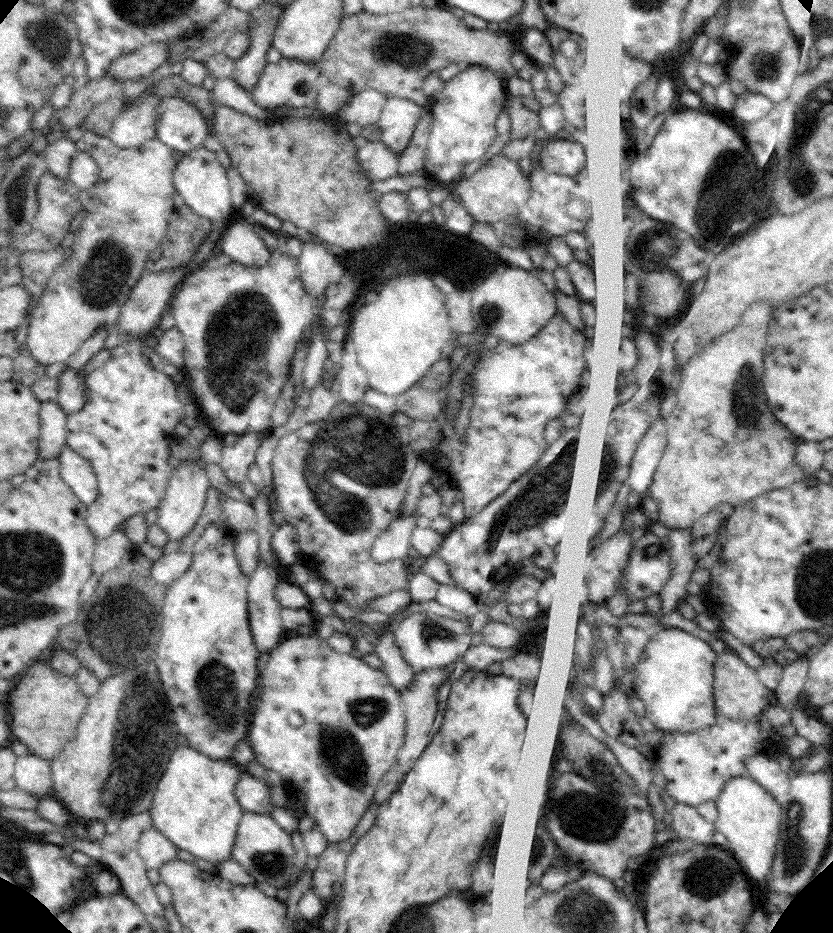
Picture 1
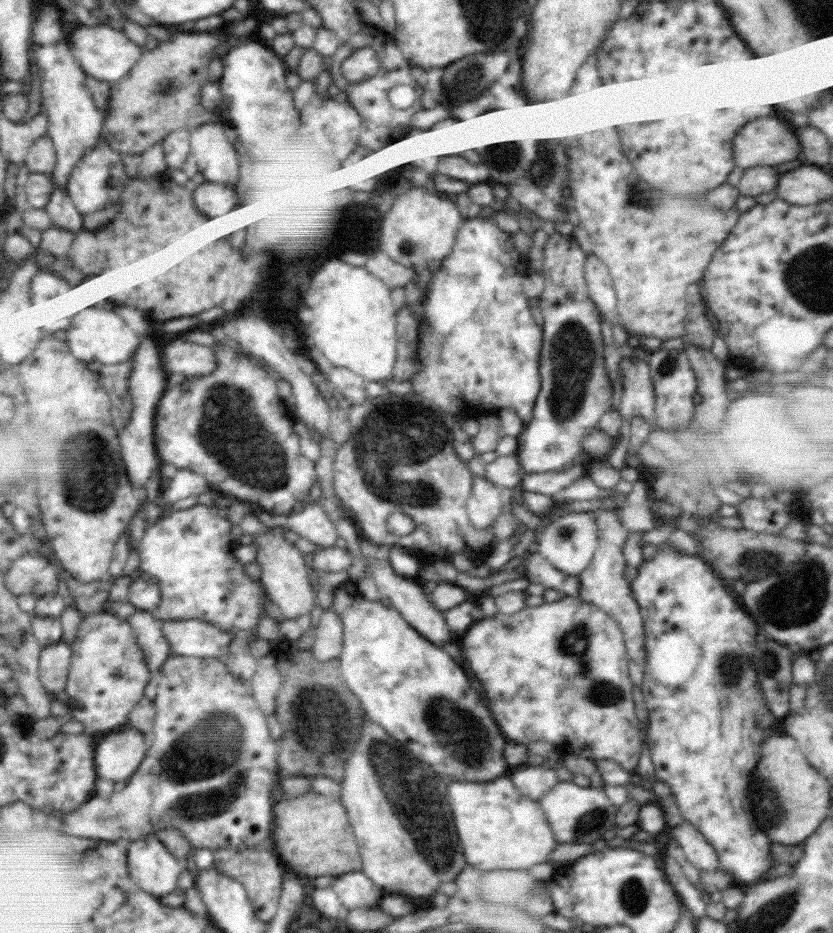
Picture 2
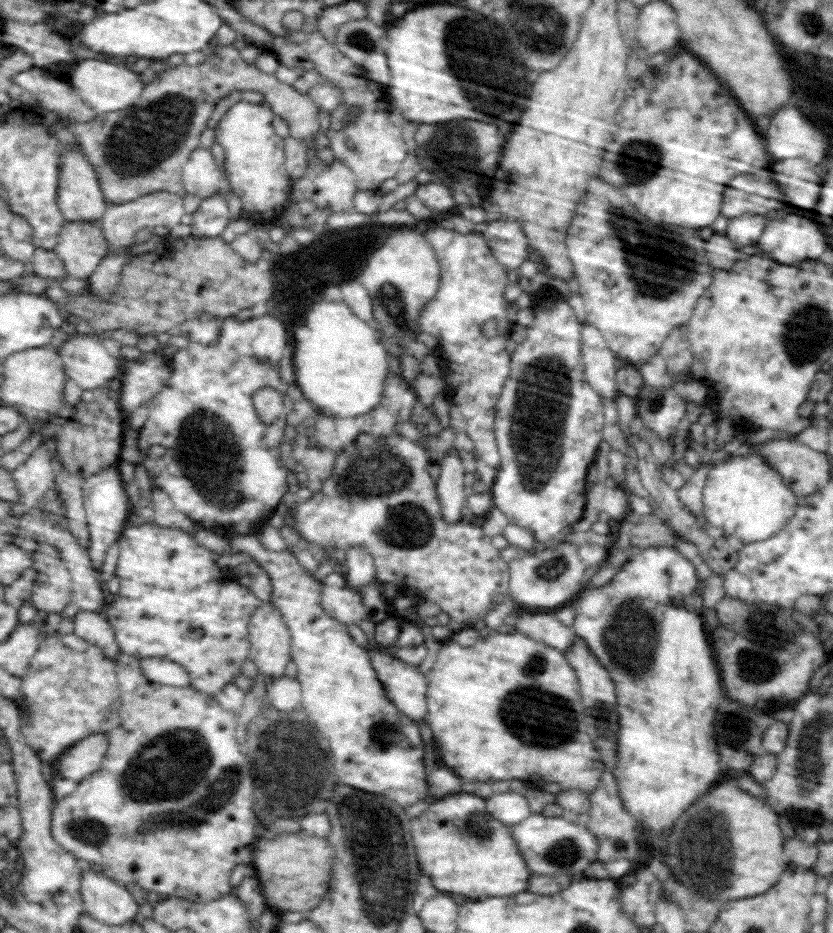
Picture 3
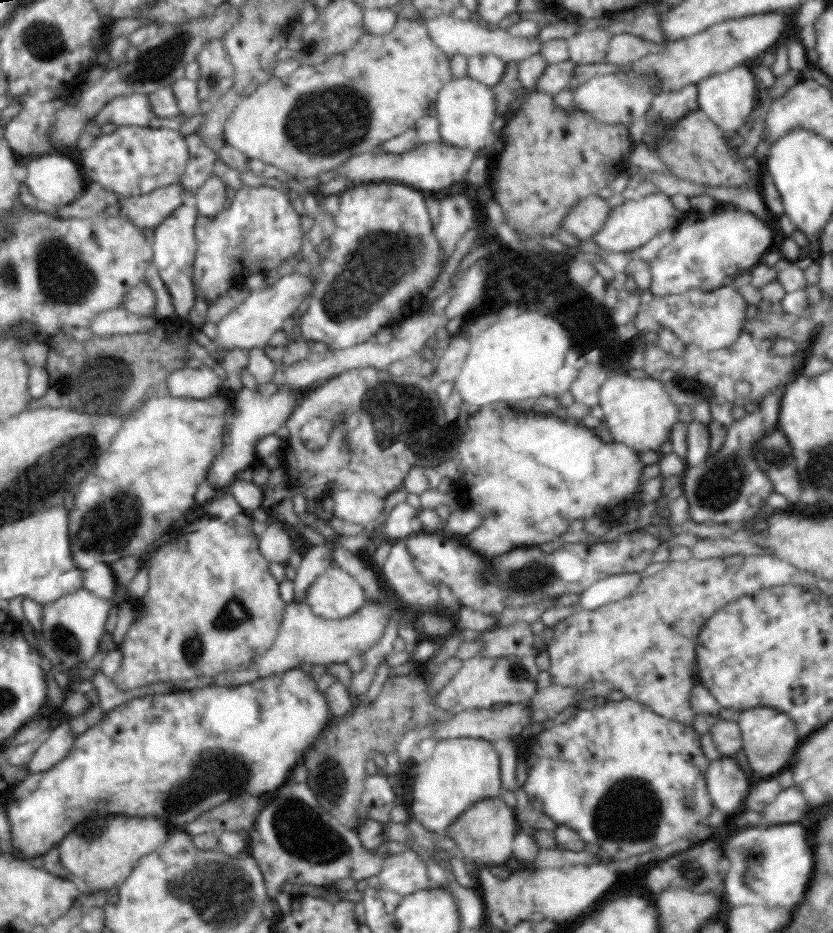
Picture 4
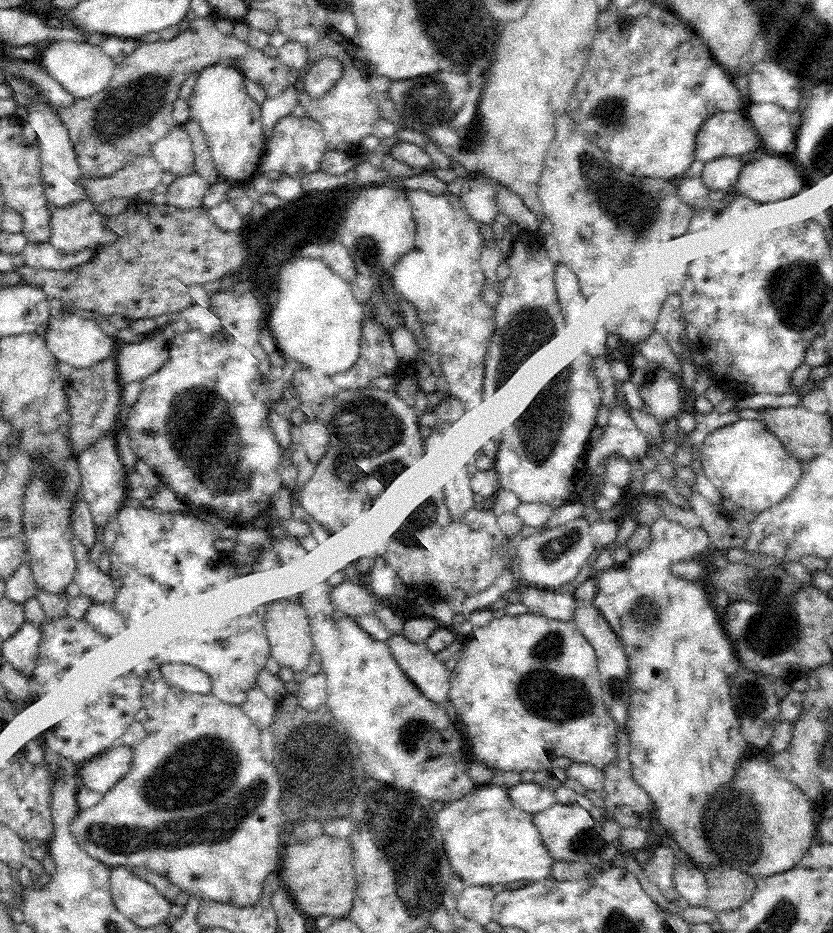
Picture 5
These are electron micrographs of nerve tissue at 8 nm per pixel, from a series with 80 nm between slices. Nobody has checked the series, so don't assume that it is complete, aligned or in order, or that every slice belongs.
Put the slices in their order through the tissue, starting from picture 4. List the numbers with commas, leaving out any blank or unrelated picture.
4, 2, 1, 5, 3

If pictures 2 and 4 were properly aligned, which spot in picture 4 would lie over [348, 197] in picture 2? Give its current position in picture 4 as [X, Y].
[651, 339]

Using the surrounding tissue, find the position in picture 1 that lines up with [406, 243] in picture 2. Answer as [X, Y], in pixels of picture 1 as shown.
[495, 304]

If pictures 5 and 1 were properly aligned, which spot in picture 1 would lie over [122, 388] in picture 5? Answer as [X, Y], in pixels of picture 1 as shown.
[208, 255]

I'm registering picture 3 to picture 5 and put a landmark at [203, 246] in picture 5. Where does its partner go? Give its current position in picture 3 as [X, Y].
[226, 280]

